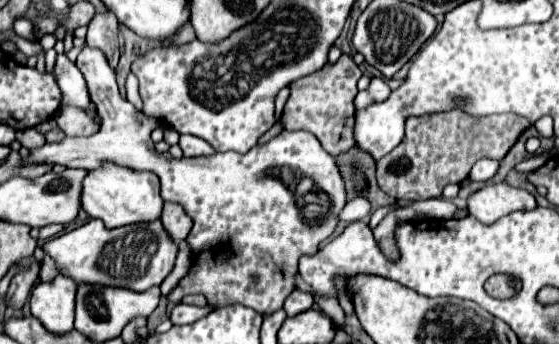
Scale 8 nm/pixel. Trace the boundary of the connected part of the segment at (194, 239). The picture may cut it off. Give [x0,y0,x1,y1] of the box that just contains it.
[21,46,345,316]

